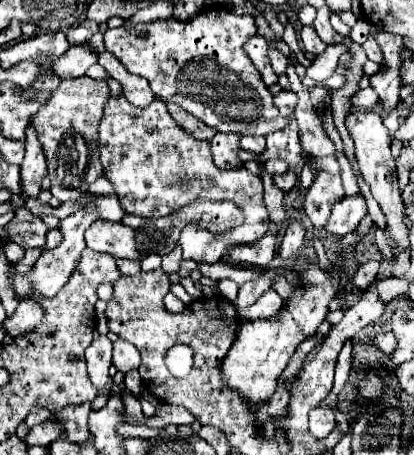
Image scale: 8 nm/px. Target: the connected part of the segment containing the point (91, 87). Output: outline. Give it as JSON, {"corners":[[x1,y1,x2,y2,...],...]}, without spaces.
{"corners":[[87,76,63,80,43,110,31,118,31,126,39,130,39,140,47,158,53,196,57,196,59,190,69,196,79,196,83,194,85,184,103,174,103,166,99,166,99,146,95,146,95,134,107,94,109,88,101,80,91,80]]}

